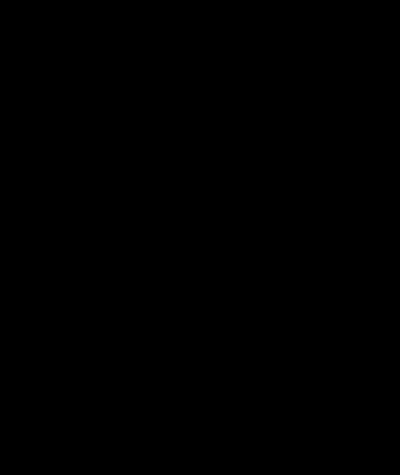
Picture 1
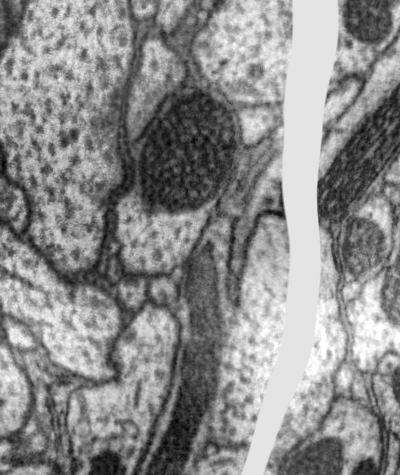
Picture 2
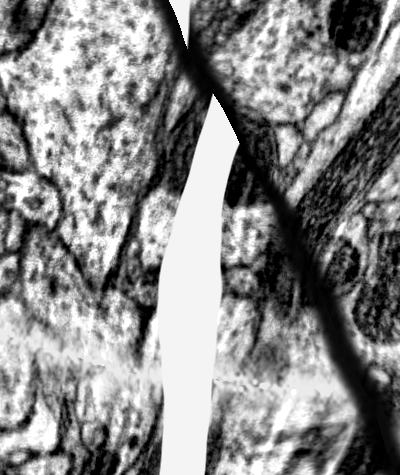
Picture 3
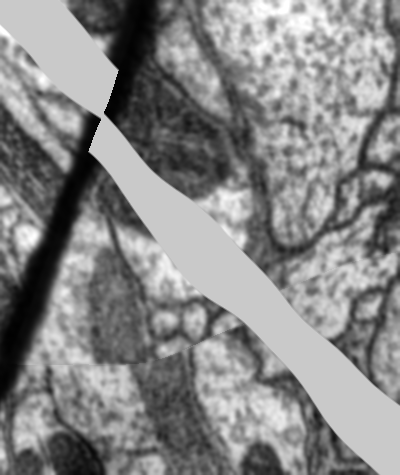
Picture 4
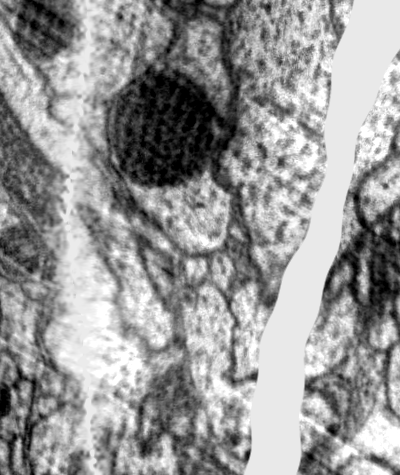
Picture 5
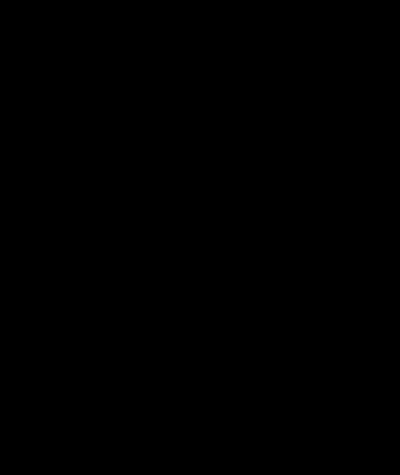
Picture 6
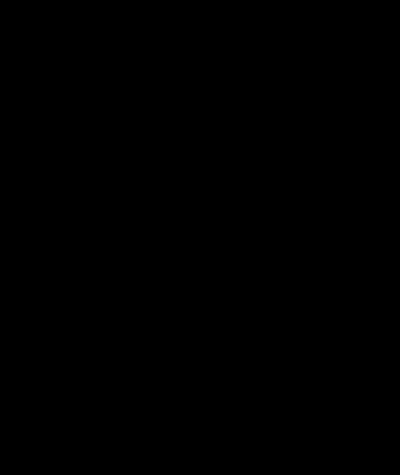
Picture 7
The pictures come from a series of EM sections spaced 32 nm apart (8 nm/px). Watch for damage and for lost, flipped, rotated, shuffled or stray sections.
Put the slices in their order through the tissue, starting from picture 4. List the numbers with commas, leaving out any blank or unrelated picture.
4, 2, 3, 5

